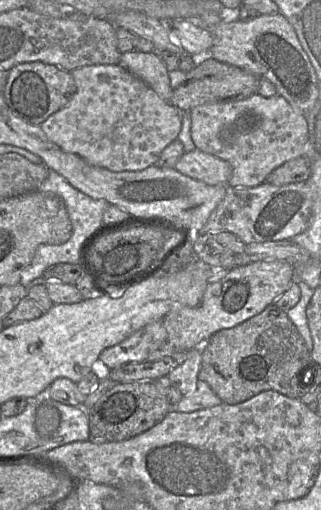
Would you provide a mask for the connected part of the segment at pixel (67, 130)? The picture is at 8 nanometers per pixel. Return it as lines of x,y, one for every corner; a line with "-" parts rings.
120,63
88,65
70,73
77,86
76,94
64,108
40,125
48,139
63,151
78,155
89,165
113,172
141,171
155,165
161,152
178,138
184,112
160,98
153,89

